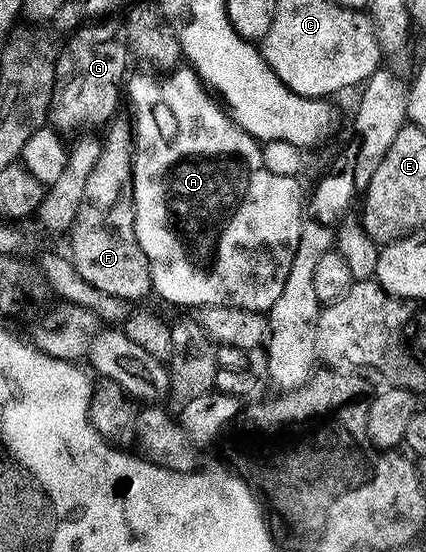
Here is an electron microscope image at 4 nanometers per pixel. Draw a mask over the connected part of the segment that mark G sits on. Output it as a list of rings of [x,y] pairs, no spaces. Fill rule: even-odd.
[[[107,17],[102,21],[91,21],[88,27],[83,27],[67,44],[62,44],[61,50],[55,56],[55,88],[51,98],[51,114],[49,123],[55,131],[79,131],[84,129],[102,128],[110,124],[116,118],[115,109],[121,105],[121,88],[128,74],[127,59],[129,60],[129,48],[127,46],[127,32],[124,24],[119,23],[115,17]]]

